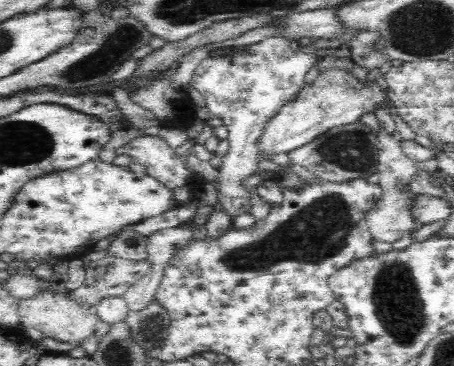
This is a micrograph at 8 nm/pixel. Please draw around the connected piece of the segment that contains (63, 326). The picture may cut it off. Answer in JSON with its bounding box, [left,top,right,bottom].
[18,291,99,347]

